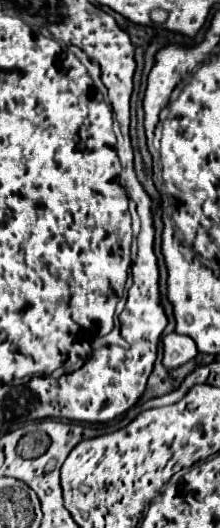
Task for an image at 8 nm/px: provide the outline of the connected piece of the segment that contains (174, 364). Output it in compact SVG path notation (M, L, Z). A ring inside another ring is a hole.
M171 332L163 338L165 350L163 350L163 364L167 368L179 368L185 362L193 360L197 356L197 344L189 336L181 336L177 332Z

